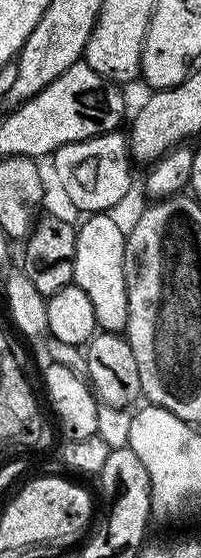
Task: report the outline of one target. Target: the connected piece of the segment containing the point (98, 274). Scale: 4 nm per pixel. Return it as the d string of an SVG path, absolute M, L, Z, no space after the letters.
M91 213L86 216L83 224L78 224L75 233L75 259L73 273L75 274L74 286L85 289L90 303L95 310L95 322L104 331L126 332L127 318L129 317L129 297L125 285L125 245L127 237L124 228L119 228L119 223L111 213Z

